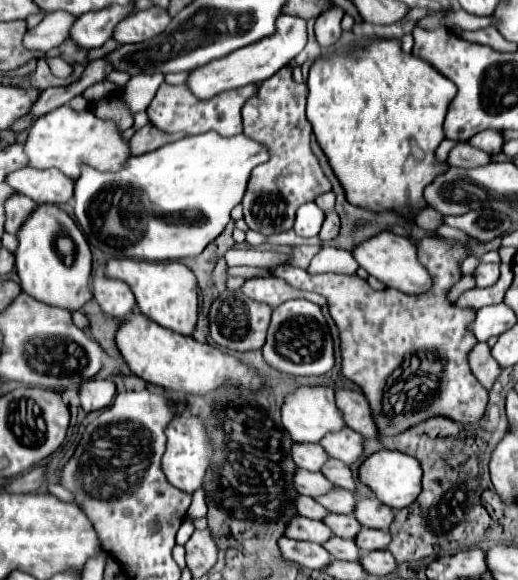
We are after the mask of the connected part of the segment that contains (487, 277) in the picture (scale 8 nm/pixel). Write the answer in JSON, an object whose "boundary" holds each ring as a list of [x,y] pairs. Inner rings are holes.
{"boundary":[[[480,261],[480,265],[474,271],[476,285],[480,285],[480,287],[488,287],[488,285],[496,283],[498,277],[500,277],[500,265],[498,263],[484,263],[484,261]]]}

